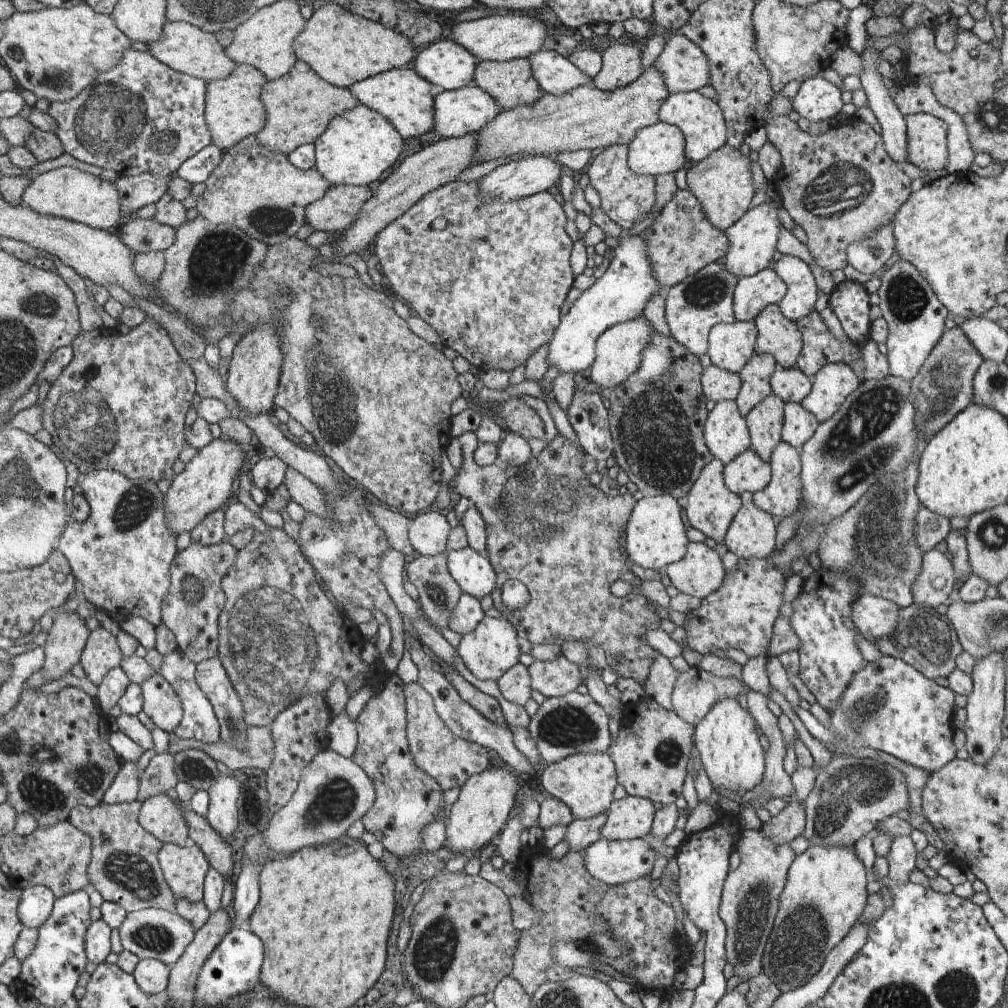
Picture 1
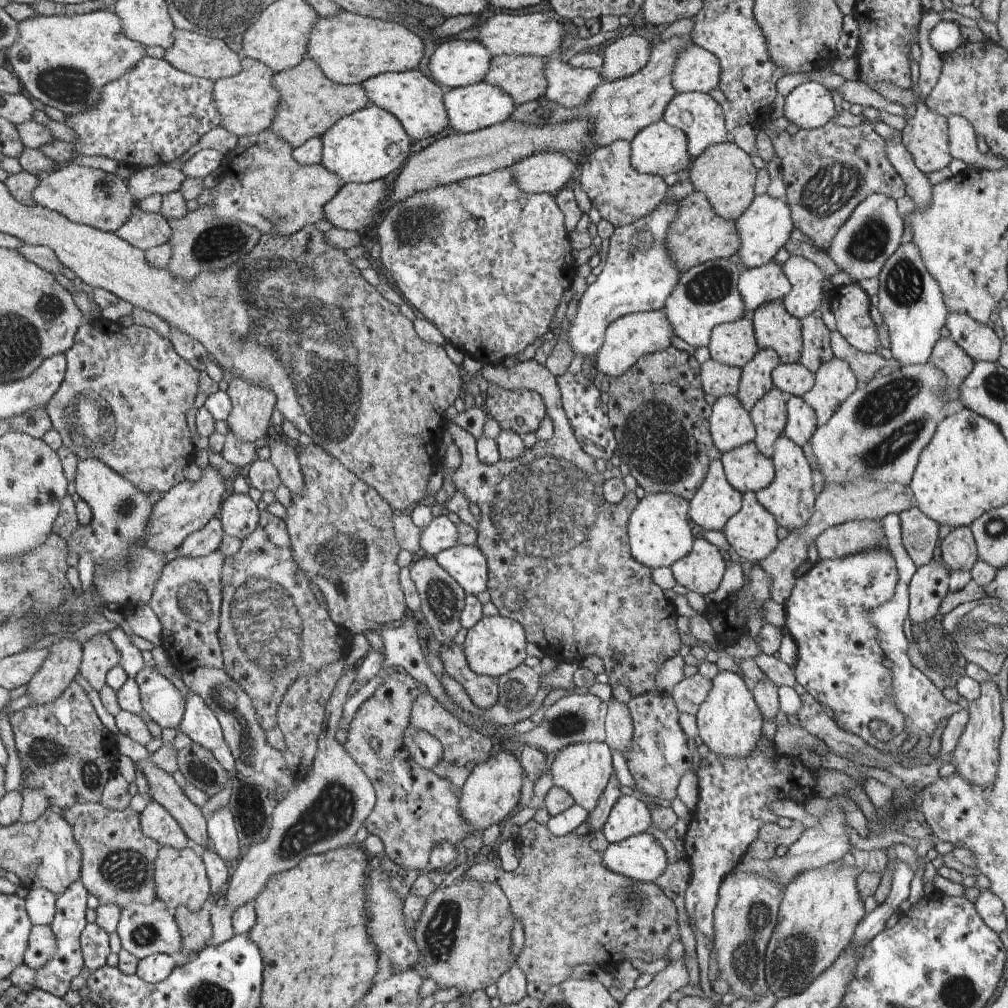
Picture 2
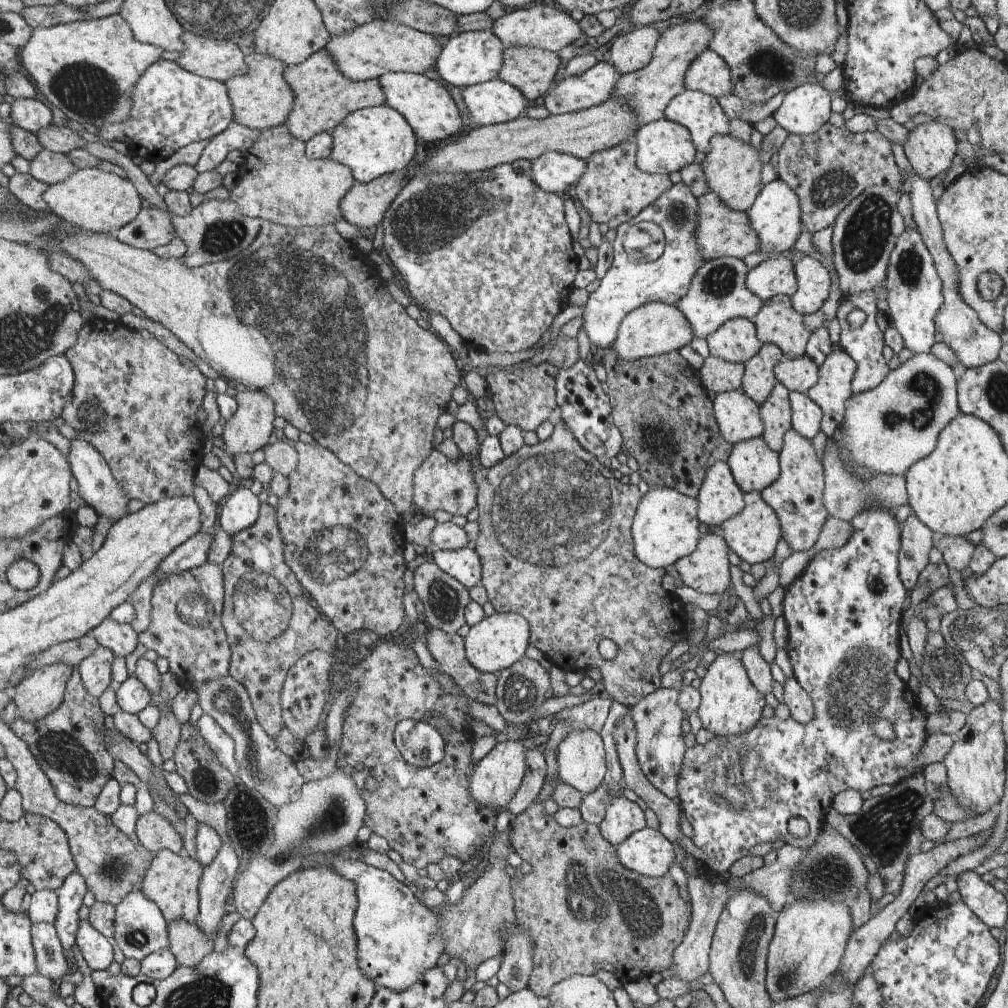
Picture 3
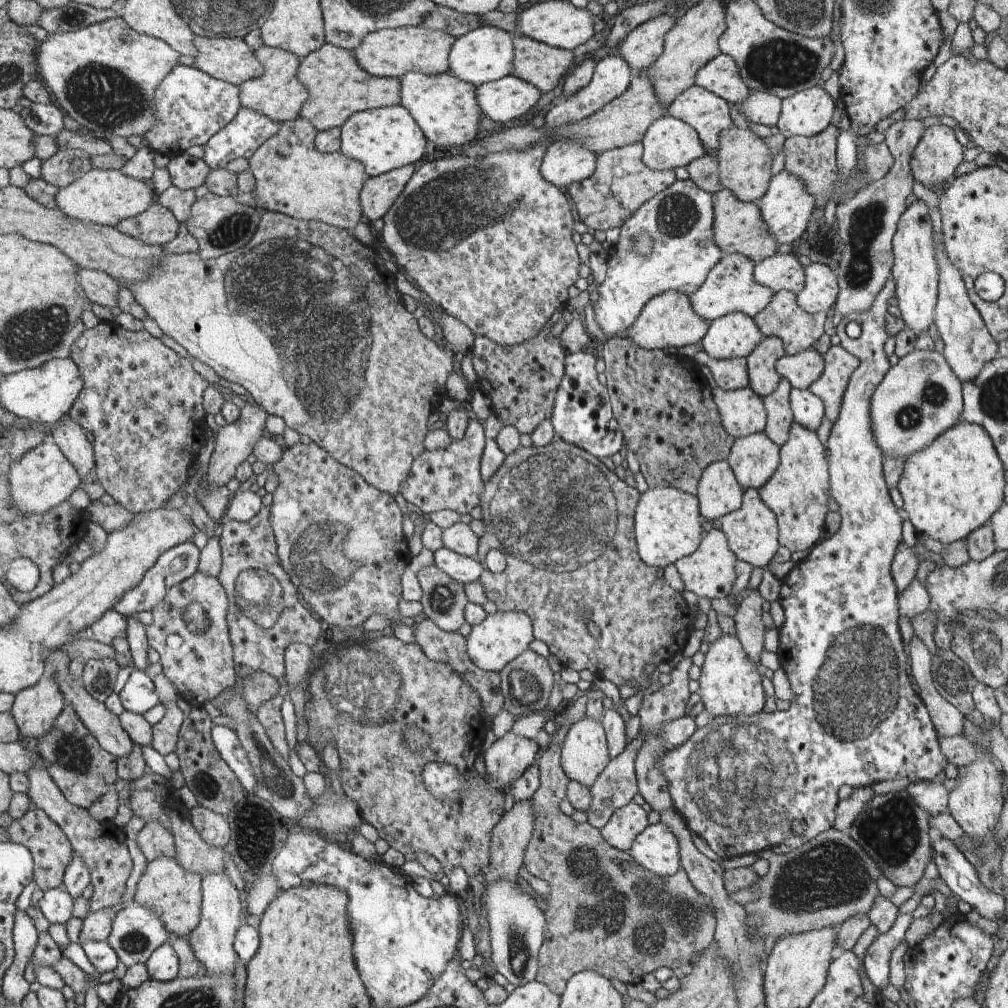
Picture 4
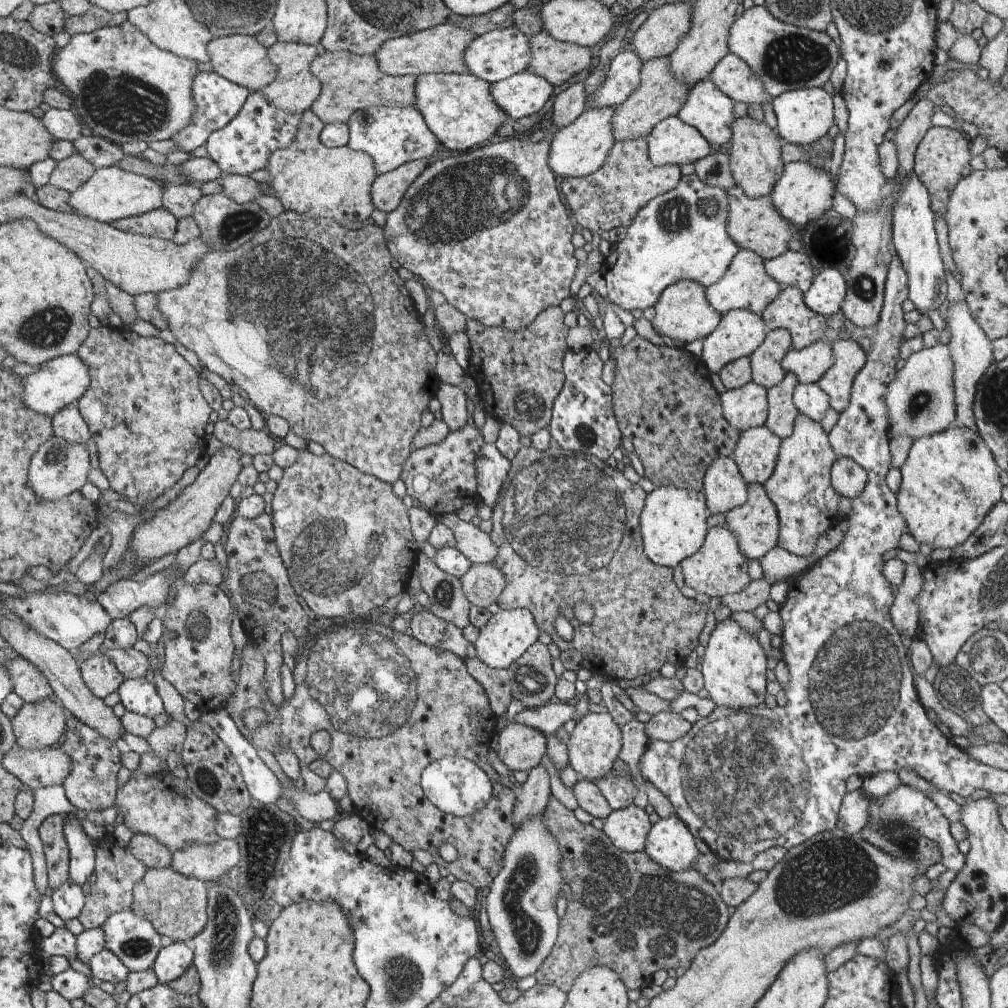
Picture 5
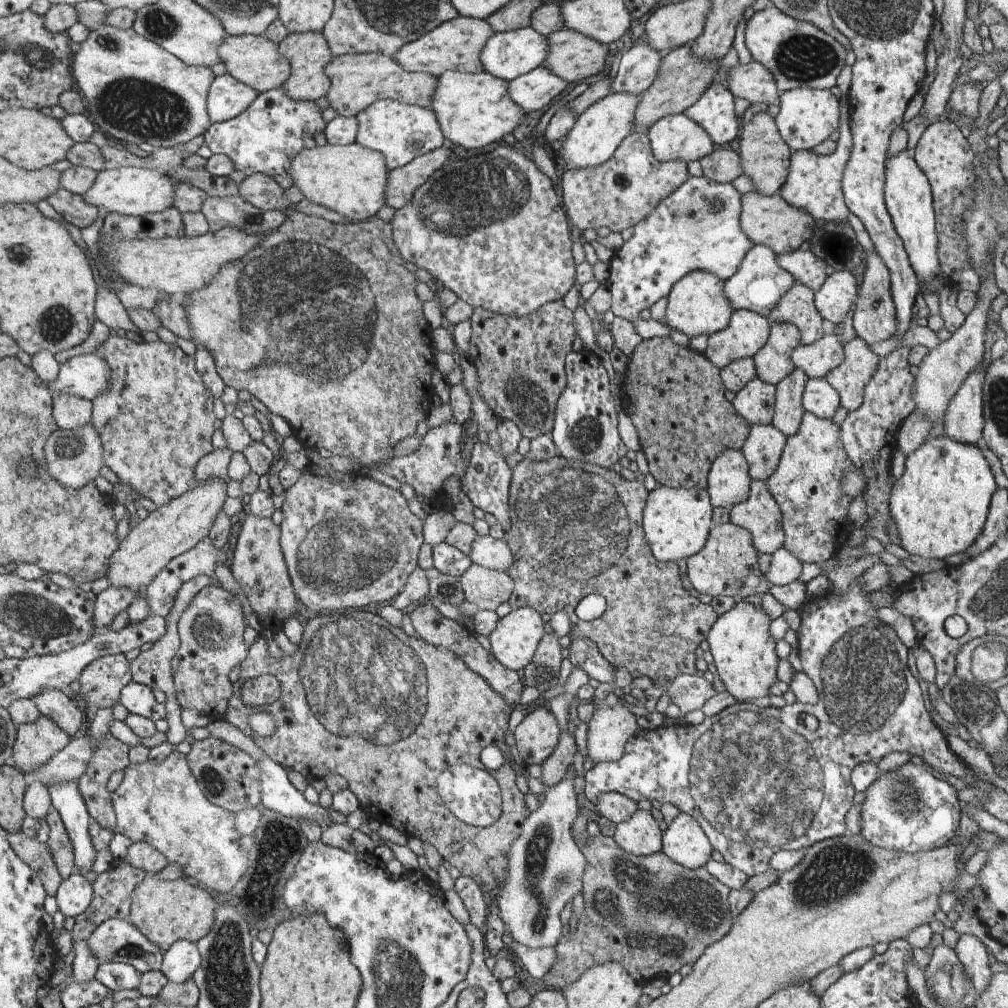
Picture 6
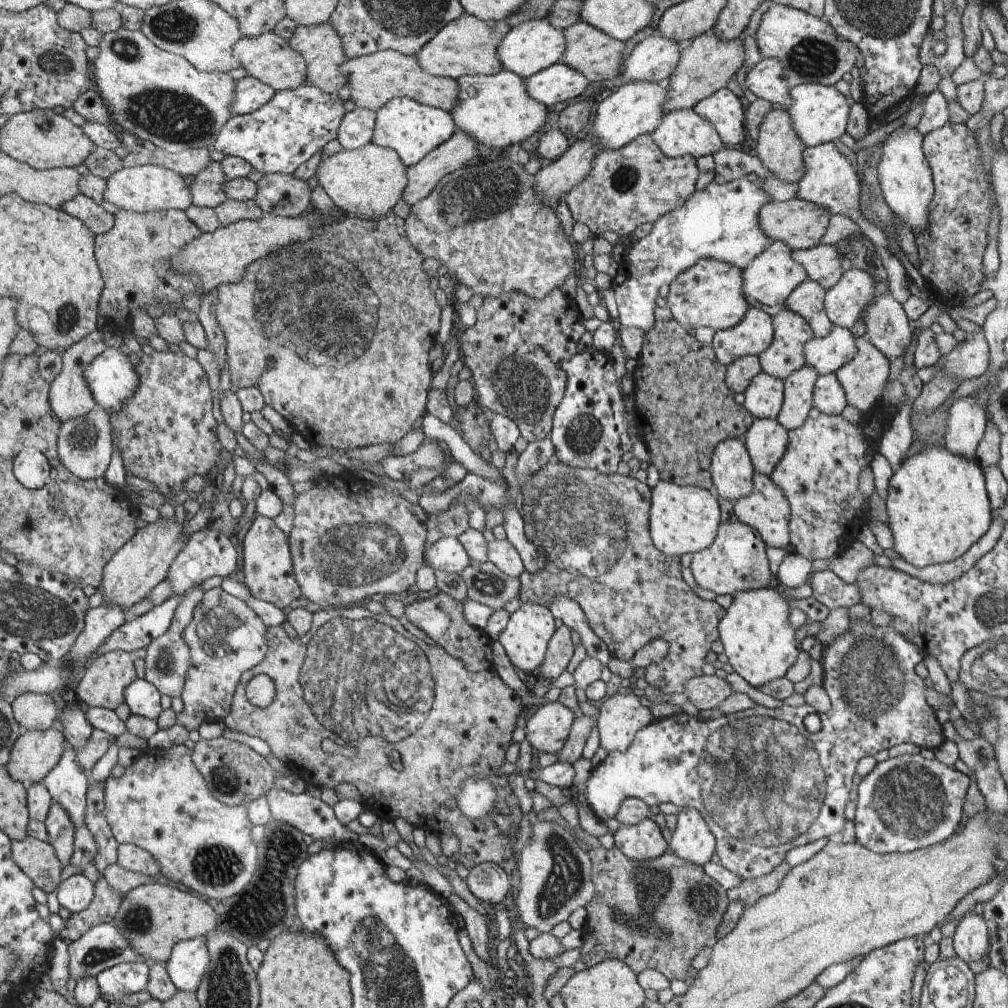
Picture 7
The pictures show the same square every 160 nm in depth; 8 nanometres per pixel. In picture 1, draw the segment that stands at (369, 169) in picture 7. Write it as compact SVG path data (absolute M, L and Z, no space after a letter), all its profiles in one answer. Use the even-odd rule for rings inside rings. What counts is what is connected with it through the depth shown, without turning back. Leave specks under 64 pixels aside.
M254 136L245 137L222 151L218 165L204 180L205 189L196 198L195 209L201 218L211 224L227 224L236 226L251 238L271 246L293 237L301 225L305 224L306 206L318 201L331 187L326 178L314 167L301 170L294 167L283 153L278 153L258 144Z

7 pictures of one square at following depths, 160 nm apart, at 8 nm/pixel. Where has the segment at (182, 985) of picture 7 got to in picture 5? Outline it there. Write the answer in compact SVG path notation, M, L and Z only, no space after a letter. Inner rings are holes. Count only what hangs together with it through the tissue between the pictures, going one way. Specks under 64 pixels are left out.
M182 941L161 948L155 956L152 972L161 985L167 985L182 977L193 964L193 953Z

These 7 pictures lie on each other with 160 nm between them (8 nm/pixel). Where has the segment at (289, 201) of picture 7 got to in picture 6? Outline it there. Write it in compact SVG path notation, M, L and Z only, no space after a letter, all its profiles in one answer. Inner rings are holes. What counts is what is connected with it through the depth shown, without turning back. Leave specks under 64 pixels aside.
M263 173L249 175L238 185L239 196L254 207L286 214L287 206L291 206L291 203L283 195L283 191L273 177Z

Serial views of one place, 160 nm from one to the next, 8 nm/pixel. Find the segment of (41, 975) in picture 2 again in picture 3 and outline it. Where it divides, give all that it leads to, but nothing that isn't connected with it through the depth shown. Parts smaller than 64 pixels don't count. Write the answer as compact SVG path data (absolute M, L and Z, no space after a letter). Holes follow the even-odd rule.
M76 871L66 878L62 886L57 889L57 915L52 925L56 931L57 939L60 942L61 950L65 951L67 974L59 980L53 980L51 988L59 996L59 982L65 980L67 976L73 974L74 968L71 967L74 955L71 950L75 930L77 930L77 908L81 904L81 898L85 894L85 880Z

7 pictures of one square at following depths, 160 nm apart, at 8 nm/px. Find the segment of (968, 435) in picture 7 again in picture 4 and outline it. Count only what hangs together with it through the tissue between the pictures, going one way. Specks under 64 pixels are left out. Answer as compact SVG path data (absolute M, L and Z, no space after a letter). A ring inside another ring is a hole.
M933 233L934 255L938 266L938 293L934 308L934 321L938 337L942 340L942 355L961 384L969 382L983 365L998 356L998 343L991 338L973 303L969 300L959 271L949 262L944 250L938 246Z

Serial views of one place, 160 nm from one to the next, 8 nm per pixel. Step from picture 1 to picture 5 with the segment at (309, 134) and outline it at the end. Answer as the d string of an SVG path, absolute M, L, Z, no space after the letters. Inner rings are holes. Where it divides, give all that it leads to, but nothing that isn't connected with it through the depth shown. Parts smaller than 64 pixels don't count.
M319 49L318 57L311 62L310 74L319 80L321 93L315 98L310 110L323 124L347 123L351 114L373 106L405 107L415 101L415 77L383 74L378 68L378 60L373 55L355 55L346 51L328 52Z

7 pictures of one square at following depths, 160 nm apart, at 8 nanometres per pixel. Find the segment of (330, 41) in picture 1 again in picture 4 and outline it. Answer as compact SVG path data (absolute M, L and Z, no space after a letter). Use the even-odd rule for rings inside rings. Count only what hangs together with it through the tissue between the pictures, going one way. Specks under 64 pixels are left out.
M397 27L381 29L362 38L357 48L351 52L358 65L371 76L401 78L406 72L416 72L425 75L447 73L449 69L449 53L455 38L445 34L443 30L431 30L422 27Z

